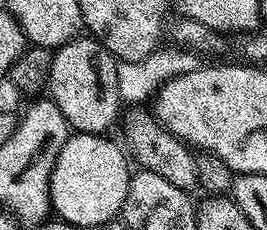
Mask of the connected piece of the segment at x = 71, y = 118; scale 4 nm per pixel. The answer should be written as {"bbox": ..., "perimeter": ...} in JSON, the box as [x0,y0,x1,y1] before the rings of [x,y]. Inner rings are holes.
{"bbox":[46,37,122,133],"perimeter":[[[95,37],[77,38],[55,48],[46,71],[50,98],[62,109],[69,128],[76,133],[104,133],[112,122],[117,122],[122,111],[119,95],[118,60]]]}

